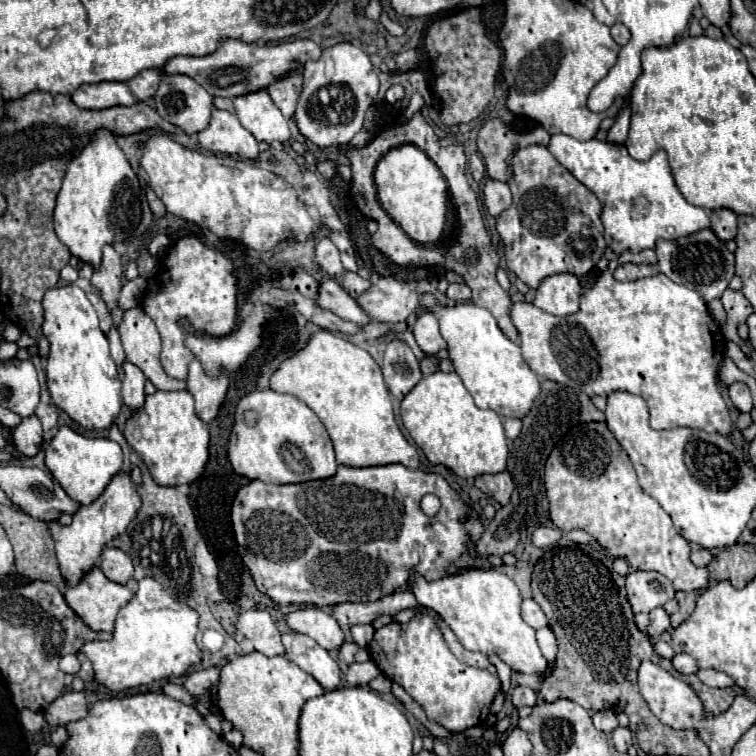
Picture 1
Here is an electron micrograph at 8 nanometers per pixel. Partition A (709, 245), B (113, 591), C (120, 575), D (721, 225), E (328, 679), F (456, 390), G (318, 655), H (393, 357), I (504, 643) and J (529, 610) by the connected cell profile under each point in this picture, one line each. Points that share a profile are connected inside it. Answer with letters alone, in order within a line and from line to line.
A
B
C
D
E G
F
H
I
J

